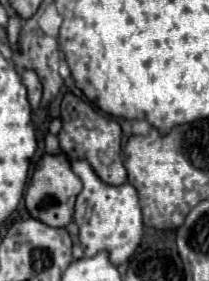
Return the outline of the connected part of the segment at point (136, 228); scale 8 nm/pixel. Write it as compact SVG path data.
M74 161L72 163L74 173L82 181L82 191L76 201L76 215L74 221L80 227L80 245L84 249L86 257L96 255L98 251L108 251L110 261L114 265L126 263L134 251L142 243L144 235L144 223L142 223L142 211L138 205L138 193L130 183L124 185L106 185L98 179L98 175L92 171L88 161Z

